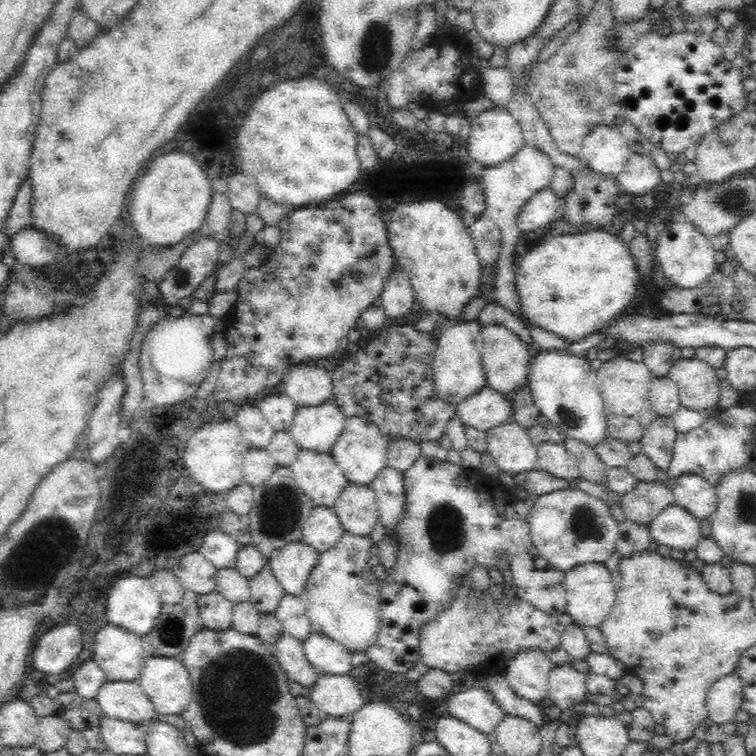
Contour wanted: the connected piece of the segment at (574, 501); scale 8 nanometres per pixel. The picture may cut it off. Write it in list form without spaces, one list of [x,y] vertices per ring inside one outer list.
[[[567,485],[535,497],[526,522],[536,553],[550,568],[564,574],[577,566],[604,565],[617,550],[619,522],[610,512],[607,500],[591,496],[578,487]]]

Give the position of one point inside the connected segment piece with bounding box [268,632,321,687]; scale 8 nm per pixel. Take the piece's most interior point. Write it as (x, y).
(289, 651)

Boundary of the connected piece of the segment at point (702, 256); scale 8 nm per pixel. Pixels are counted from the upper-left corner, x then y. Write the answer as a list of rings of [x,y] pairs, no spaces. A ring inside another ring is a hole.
[[[676,222],[668,224],[661,229],[657,236],[657,258],[660,262],[660,274],[667,275],[681,289],[695,289],[703,287],[710,282],[712,276],[716,274],[716,251],[711,243],[702,234],[692,230],[690,225]]]

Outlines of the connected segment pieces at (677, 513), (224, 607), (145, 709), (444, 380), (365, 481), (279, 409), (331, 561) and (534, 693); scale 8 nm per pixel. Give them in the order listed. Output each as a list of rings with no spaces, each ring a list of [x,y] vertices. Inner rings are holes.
[[[676,503],[659,512],[648,524],[650,540],[672,550],[692,550],[701,539],[700,521]]]
[[[214,592],[210,595],[199,595],[200,614],[208,630],[228,630],[233,628],[232,614],[234,604],[223,594]]]
[[[106,681],[97,703],[105,714],[147,724],[156,713],[154,703],[136,681]]]
[[[475,320],[464,322],[460,326],[446,327],[440,334],[431,359],[431,371],[434,391],[448,403],[460,403],[485,387],[484,371],[480,363],[482,328],[483,325]]]
[[[359,418],[346,419],[345,430],[334,443],[330,456],[344,473],[348,484],[370,487],[376,475],[387,467],[387,445],[376,425]]]
[[[287,395],[270,396],[258,407],[275,433],[290,433],[297,406]]]
[[[343,533],[334,548],[317,554],[303,591],[298,596],[312,632],[325,634],[352,652],[366,652],[374,646],[383,621],[381,585],[368,562],[372,546],[370,537]]]
[[[533,650],[512,658],[503,673],[517,697],[544,707],[548,677],[553,667],[546,655]]]

